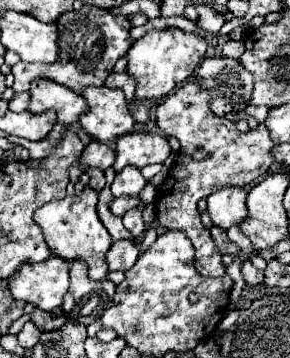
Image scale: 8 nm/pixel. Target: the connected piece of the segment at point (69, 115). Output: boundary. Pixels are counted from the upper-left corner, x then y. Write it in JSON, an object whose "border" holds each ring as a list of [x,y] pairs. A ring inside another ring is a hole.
{"border":[[[40,78],[38,82],[34,82],[30,86],[30,96],[32,96],[30,106],[28,106],[30,112],[42,114],[42,112],[54,108],[58,122],[64,126],[78,124],[80,114],[84,114],[84,110],[88,108],[86,100],[82,96],[74,94],[70,88],[66,88],[58,82],[50,82],[44,78]]]}

